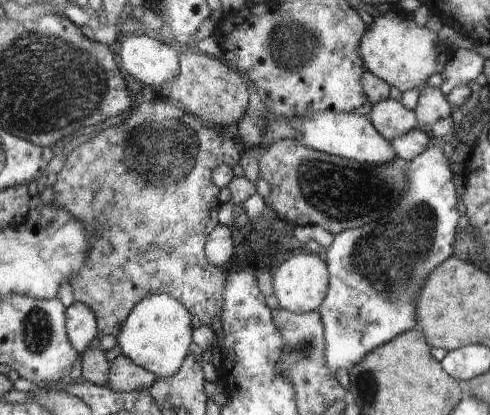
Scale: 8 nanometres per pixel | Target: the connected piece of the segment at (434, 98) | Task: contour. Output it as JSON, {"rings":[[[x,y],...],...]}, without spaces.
{"rings":[[[426,86],[419,90],[418,104],[415,109],[415,117],[418,126],[428,133],[434,130],[432,126],[440,120],[448,120],[452,116],[453,106],[438,87]]]}

